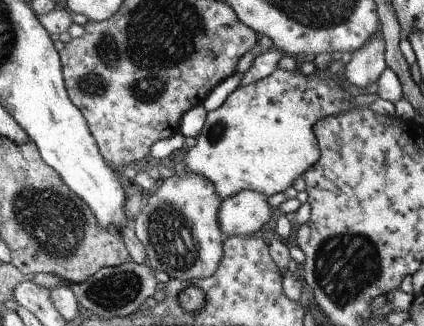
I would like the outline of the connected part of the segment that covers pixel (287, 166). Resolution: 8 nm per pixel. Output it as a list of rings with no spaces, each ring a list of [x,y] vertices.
[[[335,57],[327,69],[316,70],[317,74],[314,72],[309,76],[300,70],[288,72],[275,69],[259,82],[236,88],[218,109],[207,112],[204,129],[196,137],[196,146],[189,148],[184,158],[186,172],[201,175],[213,183],[214,191],[221,200],[248,190],[266,197],[272,197],[276,192],[284,193],[296,178],[303,176],[321,159],[321,148],[316,136],[317,123],[329,115],[338,115],[356,106],[349,101],[352,96],[344,92],[336,80],[326,78],[326,74],[345,78],[345,62],[343,57]]]

